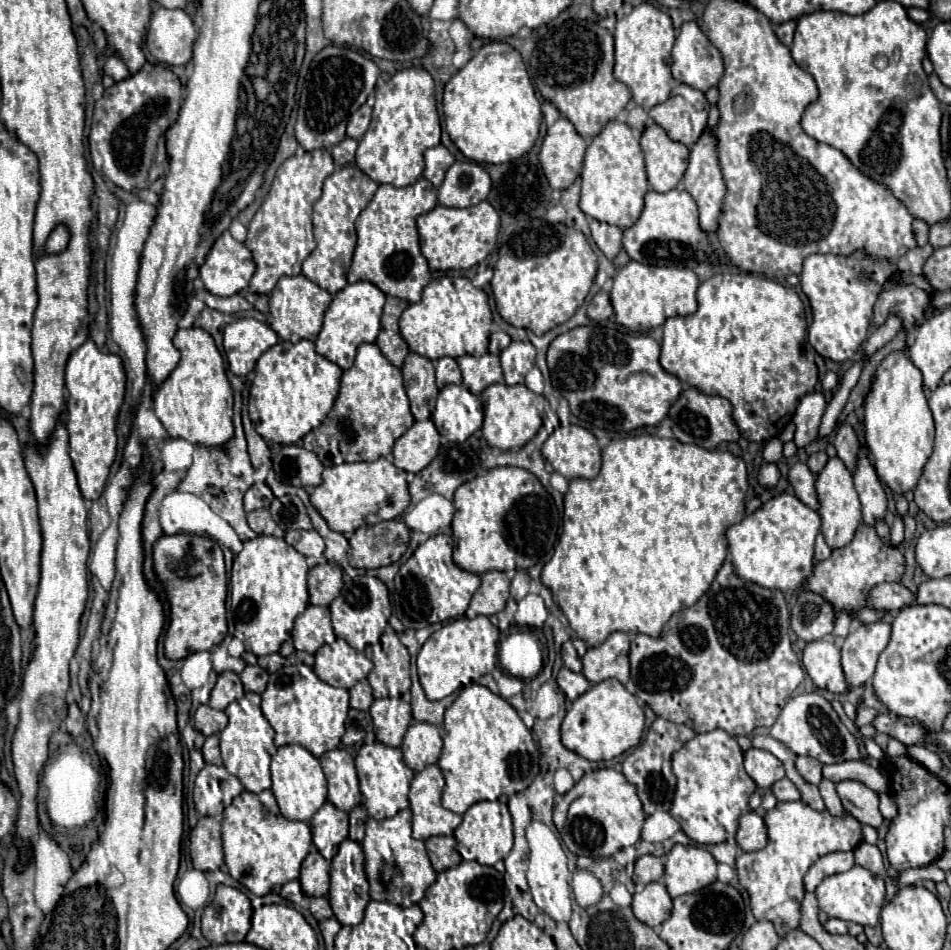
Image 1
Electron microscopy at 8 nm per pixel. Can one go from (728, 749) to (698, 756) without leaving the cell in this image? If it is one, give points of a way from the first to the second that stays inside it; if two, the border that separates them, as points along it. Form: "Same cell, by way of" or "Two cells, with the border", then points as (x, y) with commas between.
Same cell, by way of (713, 761)

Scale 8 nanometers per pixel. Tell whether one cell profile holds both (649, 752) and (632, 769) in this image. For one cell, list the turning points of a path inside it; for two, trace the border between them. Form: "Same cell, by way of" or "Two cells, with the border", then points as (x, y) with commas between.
Same cell, by way of (628, 765)

